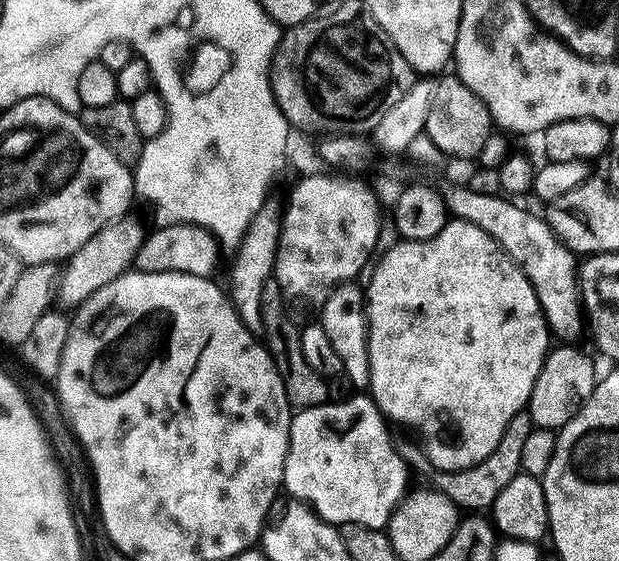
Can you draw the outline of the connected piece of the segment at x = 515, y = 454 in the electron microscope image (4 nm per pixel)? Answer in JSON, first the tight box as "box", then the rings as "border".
{"box":[431,412,535,511],"border":[[[528,412],[516,414],[511,420],[511,424],[507,424],[507,432],[503,432],[503,440],[499,440],[499,444],[495,448],[495,452],[491,452],[491,456],[487,456],[479,464],[475,464],[463,472],[436,474],[431,479],[432,485],[448,496],[462,511],[488,511],[499,496],[499,492],[503,492],[503,488],[507,488],[507,484],[511,484],[511,480],[515,480],[515,476],[522,473],[523,447],[527,436],[531,436],[533,429],[535,427]]]}

